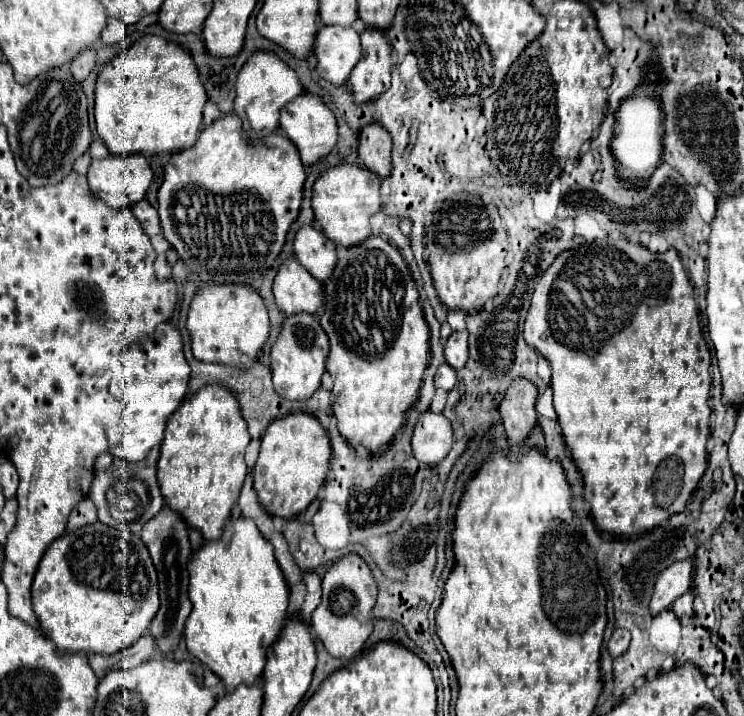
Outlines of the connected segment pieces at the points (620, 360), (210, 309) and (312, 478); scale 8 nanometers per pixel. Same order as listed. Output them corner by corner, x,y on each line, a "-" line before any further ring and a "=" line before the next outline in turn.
614,242
586,244
576,250
564,250
562,254
556,256
556,260
546,270
546,274
542,276
532,294
530,310
524,324
524,340
550,362
552,368
550,386
554,390
554,408
558,414
558,422
562,426
566,446
570,448
572,458
584,476
584,498
590,504
596,528
612,536
636,536
660,526
660,522
666,522
670,514
680,512
686,506
692,492
696,490
702,474
706,472
706,442
710,438
710,414
712,414
712,410
708,408
708,398
712,378
708,374
710,350
702,336
698,308
692,298
692,284
678,258
678,252
670,248
666,252
652,254
644,246
628,248
624,252
618,250
=
204,284
192,298
186,314
186,330
196,360
228,366
252,366
268,338
268,312
252,286
246,284
=
292,412
286,414
284,418
274,418
268,424
264,436
260,438
260,454
254,466
254,488
258,492
260,504
272,516
282,516
282,518
296,516
316,498
318,488
328,474
328,462
330,462
330,438
324,426
320,426
318,418
312,418
312,414
308,412

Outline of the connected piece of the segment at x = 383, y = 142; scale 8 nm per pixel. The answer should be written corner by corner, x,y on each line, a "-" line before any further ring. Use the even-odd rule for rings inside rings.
370,122
368,126
364,126
364,130
360,130
358,136
360,164
378,174
380,178
386,178
392,170
390,150
392,150
390,134
382,126
378,126
378,122

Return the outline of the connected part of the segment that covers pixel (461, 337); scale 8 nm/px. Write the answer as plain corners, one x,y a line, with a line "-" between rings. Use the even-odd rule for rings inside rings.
452,332
444,344
444,358
454,370
460,370
468,360
468,332

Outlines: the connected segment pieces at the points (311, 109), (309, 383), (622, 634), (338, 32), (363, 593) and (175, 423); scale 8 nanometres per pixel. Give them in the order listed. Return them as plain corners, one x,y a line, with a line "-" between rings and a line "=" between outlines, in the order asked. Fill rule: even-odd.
310,92
300,94
300,98
294,98
292,102
288,102
288,106
284,106
284,110
280,110
280,130
296,144
300,158
306,164
314,164
316,160
326,156
336,144
336,136
338,136
336,118
332,110
322,102
320,96
=
292,314
282,322
282,330
270,348
270,370
274,378
274,390
288,400
310,398
324,374
324,362
328,356
328,338
312,314
=
614,630
610,642
608,642
608,650
612,658
622,656
630,646
630,632
628,630
=
320,26
314,38
314,54
318,56
318,74
342,86
362,56
358,32
352,26
=
346,554
334,562
322,578
322,602
312,612
312,628
334,658
352,660
364,648
372,632
372,608
376,604
378,584
372,568
358,554
=
206,386
204,390
190,394
184,400
184,404
168,418
158,460
158,484
166,504
172,510
180,512
186,524
200,530
206,540
220,538
224,518
232,514
232,506
238,500
248,470
244,460
248,442
250,442
248,424
240,414
240,406
236,406
236,398
232,398
232,394
224,390
224,386

